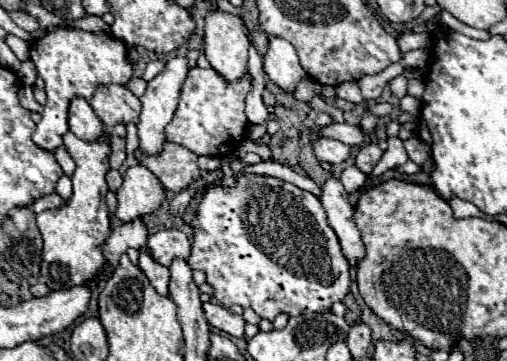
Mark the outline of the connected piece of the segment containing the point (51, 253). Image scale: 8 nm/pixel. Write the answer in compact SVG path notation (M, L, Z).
M67 132L63 136L65 150L75 160L77 168L71 176L73 196L65 202L65 206L55 210L45 210L37 214L37 226L43 236L43 262L41 262L41 278L51 290L63 290L67 286L85 284L92 280L103 269L103 254L99 252L101 240L109 236L109 208L107 208L107 192L109 186L105 182L105 174L109 172L109 154L111 142L103 132L97 140L87 142Z

